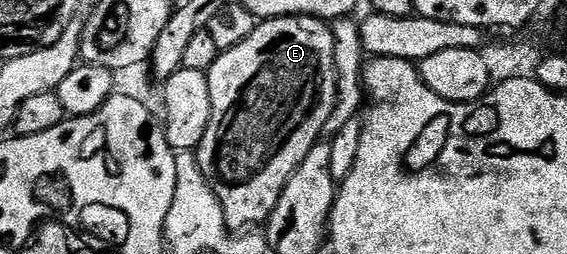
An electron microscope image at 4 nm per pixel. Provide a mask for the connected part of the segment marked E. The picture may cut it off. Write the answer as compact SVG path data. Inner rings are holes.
M268 18L260 21L255 31L241 40L241 44L222 51L211 69L206 71L211 116L197 157L201 172L215 189L219 203L227 213L227 224L232 231L259 228L270 219L271 211L281 200L285 184L289 184L301 160L305 160L316 142L323 138L325 120L329 120L337 104L334 48L333 32L322 18Z

